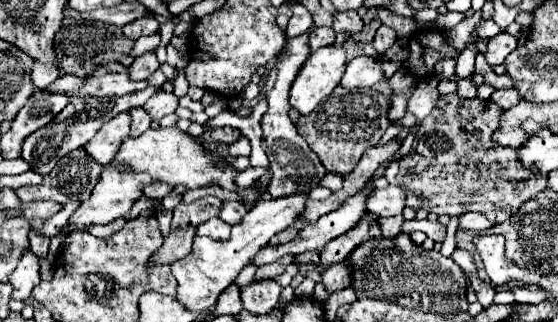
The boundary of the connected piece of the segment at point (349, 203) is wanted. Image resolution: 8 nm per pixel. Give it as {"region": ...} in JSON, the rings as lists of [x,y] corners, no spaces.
{"region":[[[369,181],[367,187],[363,187],[363,189],[361,189],[359,193],[355,193],[351,199],[347,199],[347,201],[343,203],[343,207],[339,207],[337,211],[331,211],[331,215],[325,215],[325,217],[319,219],[317,223],[309,223],[309,225],[297,235],[295,241],[285,243],[285,245],[279,245],[279,247],[271,247],[271,245],[267,245],[267,247],[263,247],[263,249],[259,251],[259,255],[255,255],[255,257],[251,259],[251,263],[253,263],[255,267],[261,267],[261,265],[273,263],[273,261],[277,261],[277,259],[281,259],[281,257],[285,257],[285,255],[293,255],[293,257],[295,257],[295,255],[305,253],[305,251],[317,251],[317,249],[323,249],[331,239],[337,239],[339,235],[347,233],[351,227],[355,227],[355,225],[361,221],[361,217],[367,213],[365,201],[369,199],[369,195],[371,195],[373,189],[375,189],[373,183]]]}

